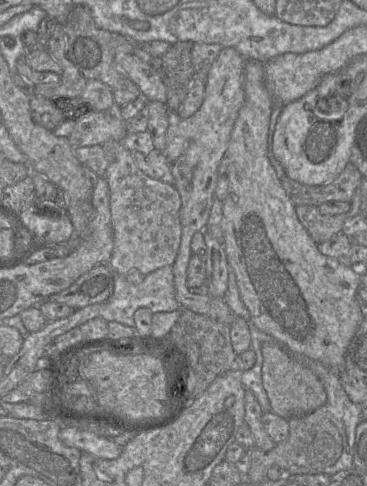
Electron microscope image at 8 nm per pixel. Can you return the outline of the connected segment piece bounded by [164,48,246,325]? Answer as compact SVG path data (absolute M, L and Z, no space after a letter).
M222 48L213 62L205 83L201 107L187 119L172 119L166 131L164 154L171 165L174 187L181 198L179 212L182 226L181 241L172 265L175 295L181 308L208 316L214 321L231 325L235 315L222 298L207 294L193 294L186 281L186 271L192 256L191 240L196 232L202 232L207 224L214 190L218 180L218 167L226 153L231 132L244 99L244 66L246 59L234 48Z

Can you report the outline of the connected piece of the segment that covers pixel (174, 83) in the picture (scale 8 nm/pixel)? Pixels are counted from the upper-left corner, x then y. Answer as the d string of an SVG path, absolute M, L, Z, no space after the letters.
M191 42L174 43L165 54L154 57L151 63L166 87L165 104L171 115L178 113L195 76L192 47Z

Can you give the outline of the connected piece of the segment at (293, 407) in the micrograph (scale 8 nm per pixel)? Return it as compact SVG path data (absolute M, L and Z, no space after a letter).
M263 343L262 384L267 393L271 412L289 420L312 413L326 404L327 394L317 375L304 367L278 343Z

